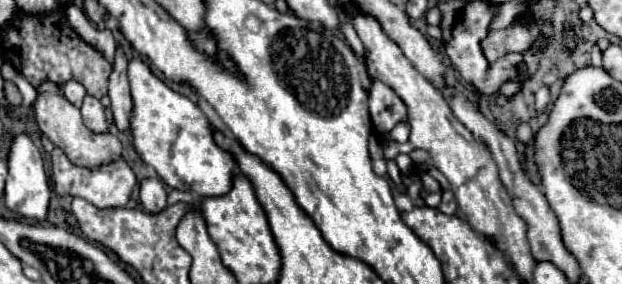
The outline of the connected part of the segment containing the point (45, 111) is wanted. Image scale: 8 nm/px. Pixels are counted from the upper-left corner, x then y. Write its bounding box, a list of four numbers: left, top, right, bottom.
[35,82,121,168]

